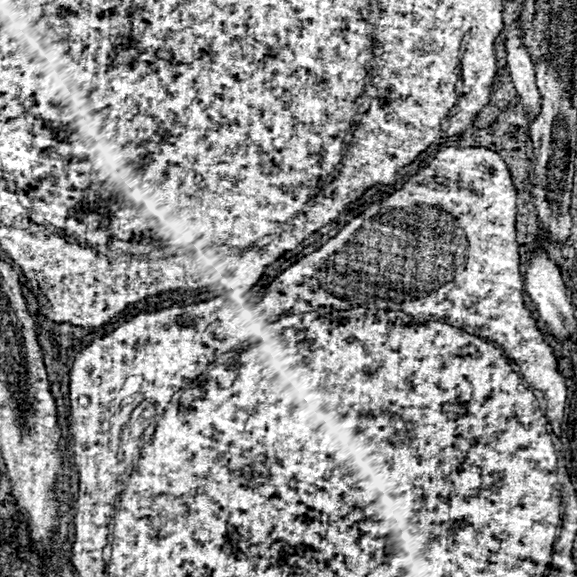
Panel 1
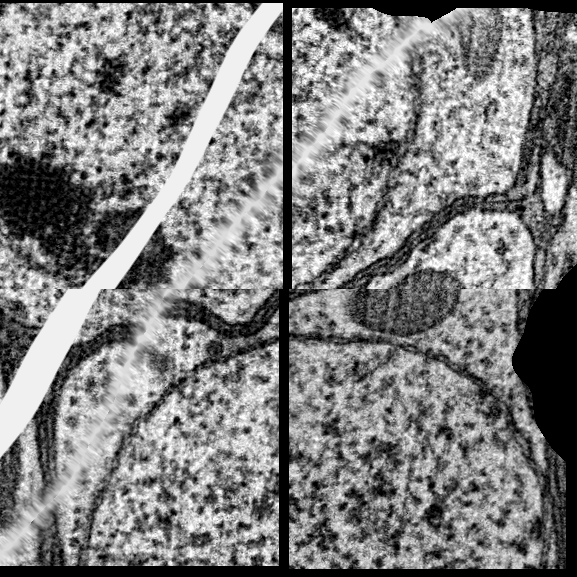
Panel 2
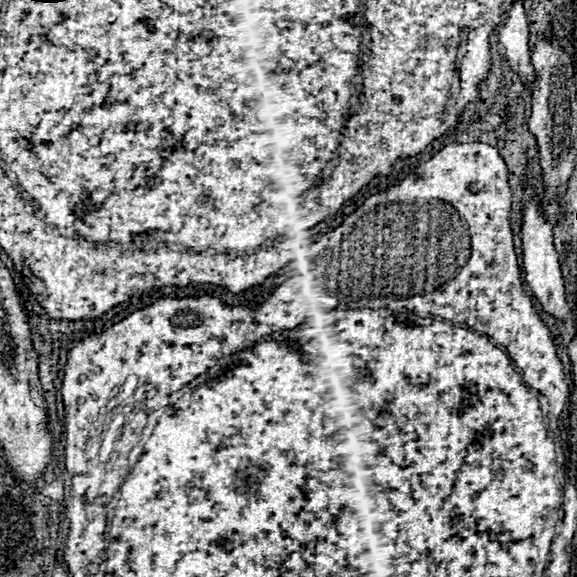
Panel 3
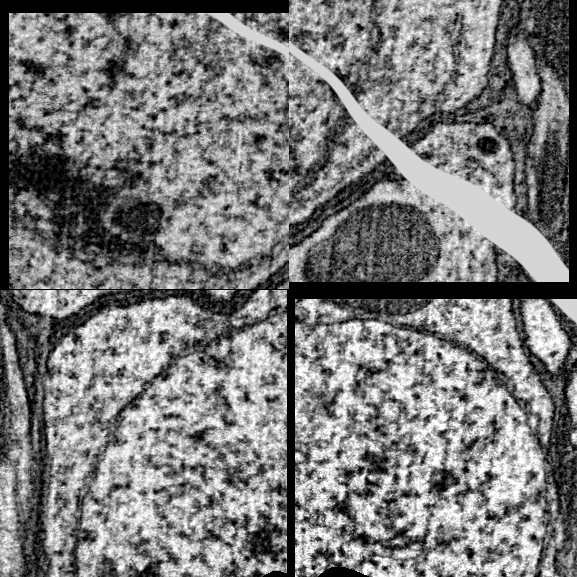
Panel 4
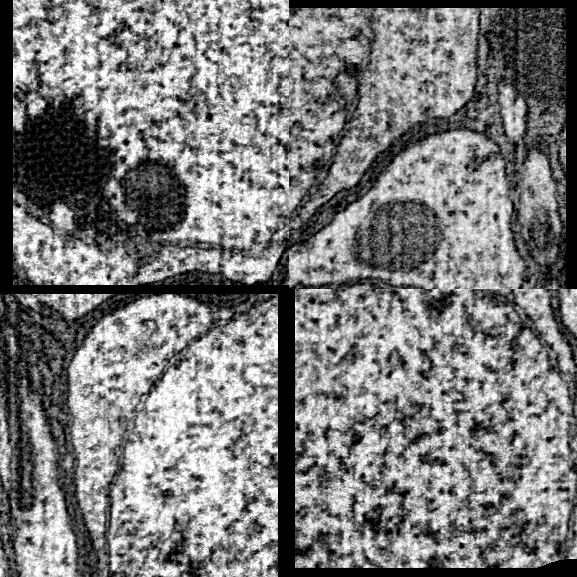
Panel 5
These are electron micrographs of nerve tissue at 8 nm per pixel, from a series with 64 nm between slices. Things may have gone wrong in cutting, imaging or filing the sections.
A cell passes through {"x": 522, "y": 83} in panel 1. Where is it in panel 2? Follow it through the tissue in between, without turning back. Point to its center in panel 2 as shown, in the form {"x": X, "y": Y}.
{"x": 555, "y": 181}

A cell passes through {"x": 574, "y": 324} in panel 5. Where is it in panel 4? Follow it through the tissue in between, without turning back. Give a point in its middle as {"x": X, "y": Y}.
{"x": 548, "y": 342}

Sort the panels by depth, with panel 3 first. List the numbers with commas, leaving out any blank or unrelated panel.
3, 1, 4, 2, 5

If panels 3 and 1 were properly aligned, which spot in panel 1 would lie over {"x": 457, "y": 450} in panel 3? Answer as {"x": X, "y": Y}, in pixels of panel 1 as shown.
{"x": 454, "y": 451}

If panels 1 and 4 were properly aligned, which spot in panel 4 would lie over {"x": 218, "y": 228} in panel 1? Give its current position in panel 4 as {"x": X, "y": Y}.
{"x": 211, "y": 237}

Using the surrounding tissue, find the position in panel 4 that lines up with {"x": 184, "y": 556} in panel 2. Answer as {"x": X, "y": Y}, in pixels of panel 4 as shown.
{"x": 184, "y": 529}

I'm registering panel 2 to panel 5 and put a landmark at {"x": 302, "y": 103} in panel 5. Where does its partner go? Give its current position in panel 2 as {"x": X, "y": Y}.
{"x": 348, "y": 169}

